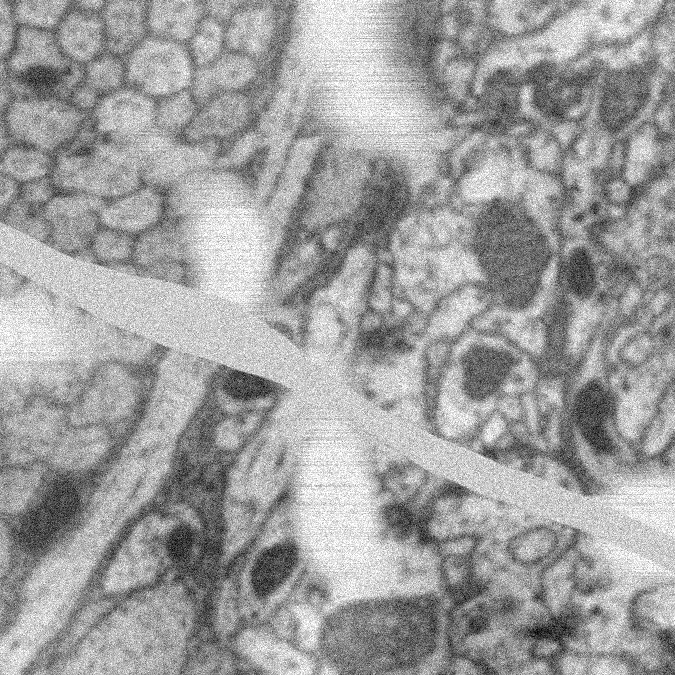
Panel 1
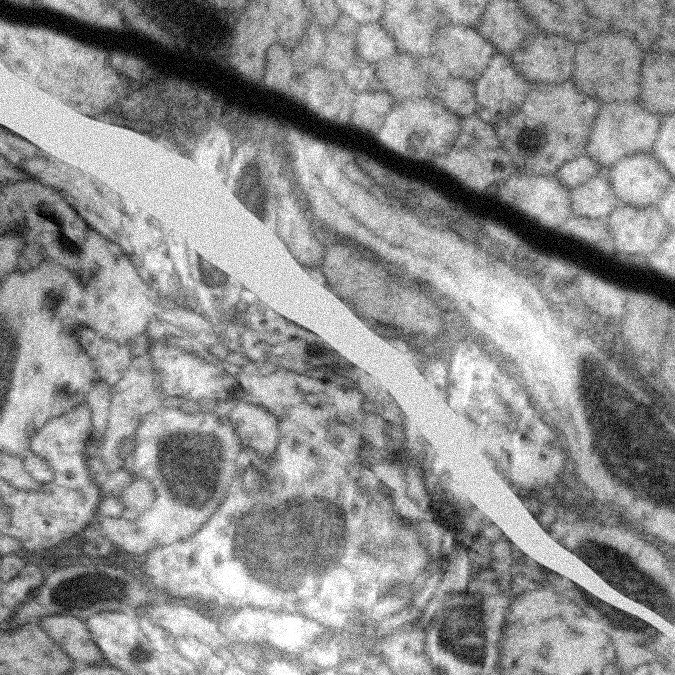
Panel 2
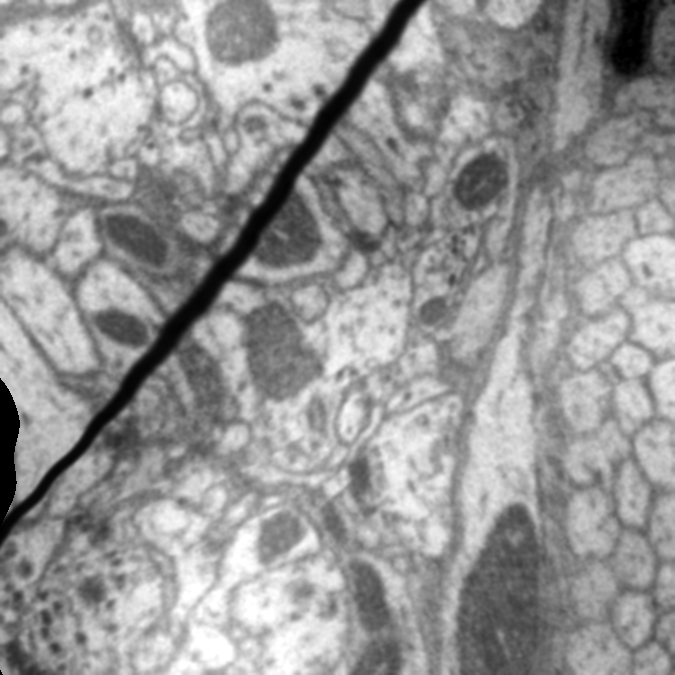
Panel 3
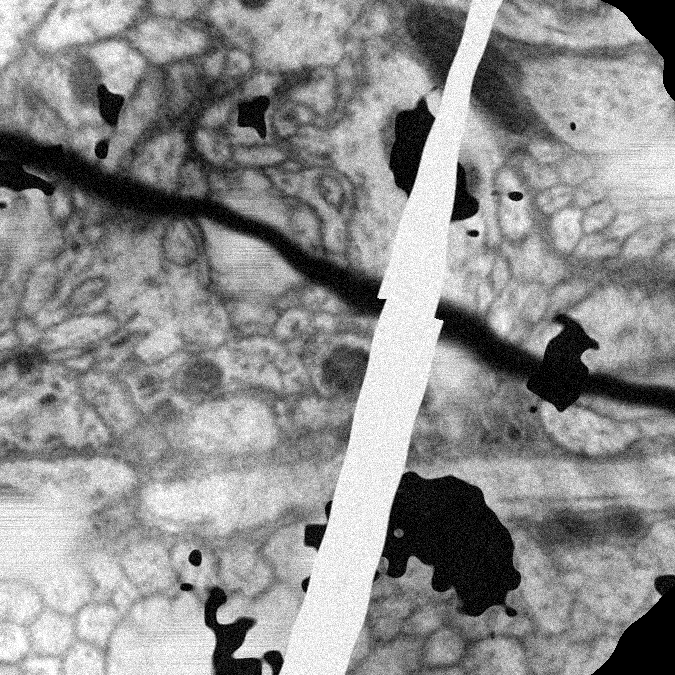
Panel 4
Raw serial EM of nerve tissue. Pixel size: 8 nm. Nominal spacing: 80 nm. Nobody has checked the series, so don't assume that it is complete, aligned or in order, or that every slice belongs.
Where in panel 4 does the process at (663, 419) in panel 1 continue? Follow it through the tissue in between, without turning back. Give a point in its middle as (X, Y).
(158, 39)

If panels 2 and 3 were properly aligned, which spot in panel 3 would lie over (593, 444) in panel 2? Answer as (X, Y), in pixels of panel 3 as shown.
(479, 579)

